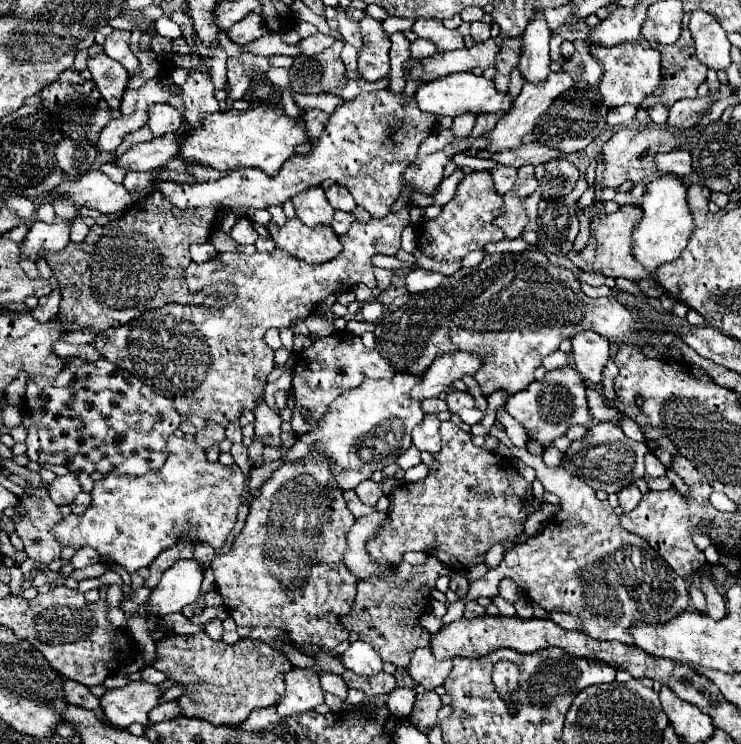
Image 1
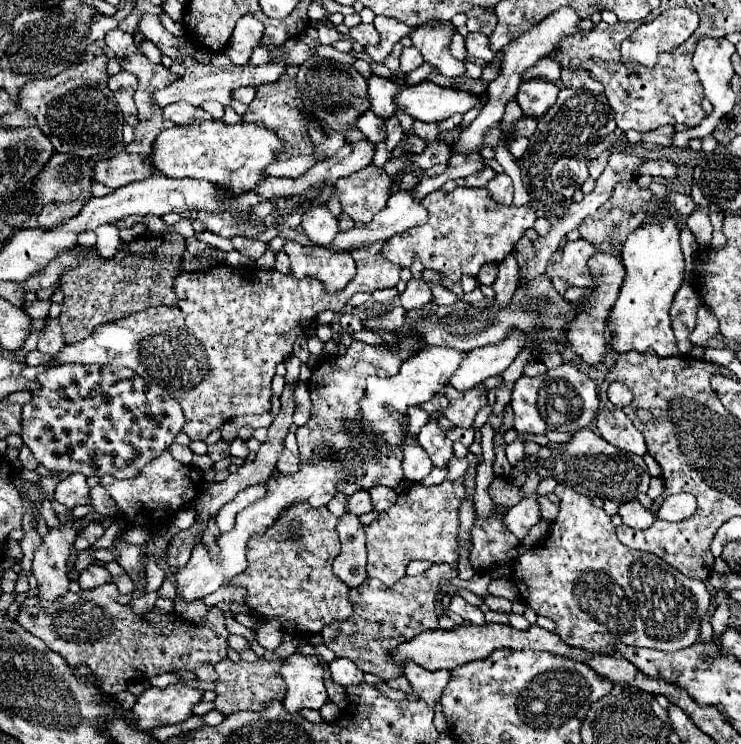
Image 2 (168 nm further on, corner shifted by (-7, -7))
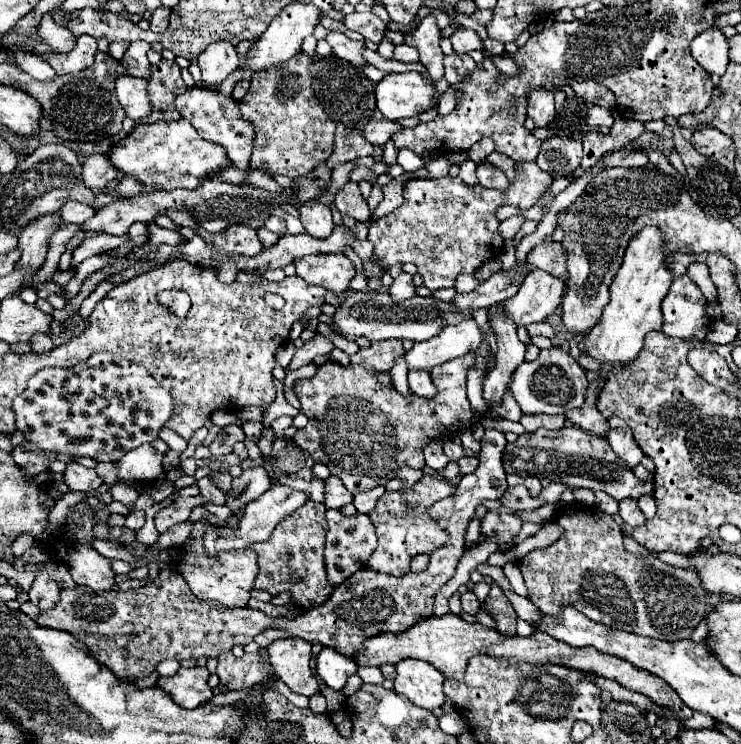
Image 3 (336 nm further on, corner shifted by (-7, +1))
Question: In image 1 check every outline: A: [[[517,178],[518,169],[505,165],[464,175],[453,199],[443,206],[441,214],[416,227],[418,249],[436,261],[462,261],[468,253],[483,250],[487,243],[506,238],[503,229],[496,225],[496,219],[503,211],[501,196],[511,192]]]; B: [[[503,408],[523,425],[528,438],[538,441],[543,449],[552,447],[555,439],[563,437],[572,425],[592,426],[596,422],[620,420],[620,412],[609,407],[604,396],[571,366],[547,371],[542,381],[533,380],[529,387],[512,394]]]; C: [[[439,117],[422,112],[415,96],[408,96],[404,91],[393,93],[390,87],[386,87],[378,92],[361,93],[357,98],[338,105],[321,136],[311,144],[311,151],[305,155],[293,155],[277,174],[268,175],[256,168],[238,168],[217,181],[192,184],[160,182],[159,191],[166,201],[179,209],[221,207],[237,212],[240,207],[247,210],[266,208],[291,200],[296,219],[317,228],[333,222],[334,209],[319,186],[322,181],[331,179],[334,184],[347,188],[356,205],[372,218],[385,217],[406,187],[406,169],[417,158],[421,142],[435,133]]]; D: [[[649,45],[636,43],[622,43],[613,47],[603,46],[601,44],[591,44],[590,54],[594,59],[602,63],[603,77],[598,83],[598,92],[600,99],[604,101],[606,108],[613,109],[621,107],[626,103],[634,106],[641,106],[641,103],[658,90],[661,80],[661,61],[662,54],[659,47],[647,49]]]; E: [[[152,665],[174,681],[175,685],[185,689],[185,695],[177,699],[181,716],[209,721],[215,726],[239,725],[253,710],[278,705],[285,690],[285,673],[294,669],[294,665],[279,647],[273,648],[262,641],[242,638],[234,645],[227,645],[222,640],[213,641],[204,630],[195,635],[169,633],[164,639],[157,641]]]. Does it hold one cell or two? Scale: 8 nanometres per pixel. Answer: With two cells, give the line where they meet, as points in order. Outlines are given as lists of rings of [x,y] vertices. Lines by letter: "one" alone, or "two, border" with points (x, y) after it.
A: two, border (490, 171), (493, 179), (493, 188), (500, 196)
B: two, border (589, 385), (585, 389), (585, 397), (588, 410), (595, 422)
C: two, border (318, 186), (314, 185), (304, 188), (291, 199)
D: one
E: one

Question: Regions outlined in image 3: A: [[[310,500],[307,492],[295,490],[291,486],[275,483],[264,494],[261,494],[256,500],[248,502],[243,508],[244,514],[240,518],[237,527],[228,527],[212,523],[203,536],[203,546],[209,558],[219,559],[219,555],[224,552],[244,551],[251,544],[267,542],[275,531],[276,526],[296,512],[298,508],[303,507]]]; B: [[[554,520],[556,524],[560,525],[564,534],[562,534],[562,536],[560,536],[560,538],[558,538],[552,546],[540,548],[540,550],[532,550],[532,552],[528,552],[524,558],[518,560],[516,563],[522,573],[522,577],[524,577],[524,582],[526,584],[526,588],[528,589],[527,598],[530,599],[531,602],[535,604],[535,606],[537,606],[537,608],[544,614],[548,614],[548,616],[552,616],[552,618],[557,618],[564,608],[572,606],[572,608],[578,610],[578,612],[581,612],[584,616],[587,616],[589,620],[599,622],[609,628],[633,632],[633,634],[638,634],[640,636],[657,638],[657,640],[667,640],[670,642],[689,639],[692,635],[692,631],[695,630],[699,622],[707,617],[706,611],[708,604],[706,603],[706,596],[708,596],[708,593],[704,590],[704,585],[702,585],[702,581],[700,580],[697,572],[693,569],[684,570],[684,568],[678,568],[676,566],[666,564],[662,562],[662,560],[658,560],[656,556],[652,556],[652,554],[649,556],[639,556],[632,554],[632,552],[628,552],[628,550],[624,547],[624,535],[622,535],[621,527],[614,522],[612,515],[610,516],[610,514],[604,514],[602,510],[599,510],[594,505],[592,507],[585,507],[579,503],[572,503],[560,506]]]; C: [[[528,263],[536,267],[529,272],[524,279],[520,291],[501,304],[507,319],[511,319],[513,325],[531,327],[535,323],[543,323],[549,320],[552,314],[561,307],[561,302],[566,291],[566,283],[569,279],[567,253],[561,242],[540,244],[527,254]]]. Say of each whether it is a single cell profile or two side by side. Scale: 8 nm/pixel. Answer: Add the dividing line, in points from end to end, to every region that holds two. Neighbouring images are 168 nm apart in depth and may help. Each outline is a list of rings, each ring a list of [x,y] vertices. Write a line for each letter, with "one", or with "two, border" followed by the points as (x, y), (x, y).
A: one
B: one
C: two, border (536, 269), (543, 269), (565, 283)

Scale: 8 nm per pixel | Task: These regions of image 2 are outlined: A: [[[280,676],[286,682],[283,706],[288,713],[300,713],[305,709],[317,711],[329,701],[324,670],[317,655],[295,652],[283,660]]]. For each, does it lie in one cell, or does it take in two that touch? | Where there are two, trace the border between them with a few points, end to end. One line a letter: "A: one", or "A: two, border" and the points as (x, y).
A: one

